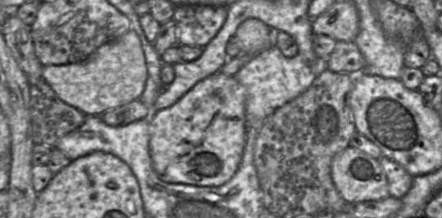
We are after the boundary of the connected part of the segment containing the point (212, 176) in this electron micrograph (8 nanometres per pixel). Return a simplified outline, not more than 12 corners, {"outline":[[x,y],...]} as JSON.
{"outline":[[217,72],[152,111],[167,183],[217,187],[246,144],[246,90]]}

